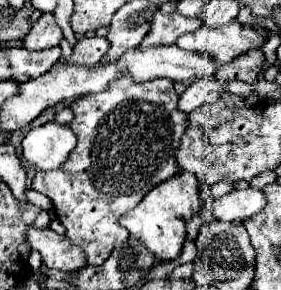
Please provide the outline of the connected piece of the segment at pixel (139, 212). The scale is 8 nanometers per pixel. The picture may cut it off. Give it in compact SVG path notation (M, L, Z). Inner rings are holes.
M178 172L176 178L162 182L152 192L148 192L138 206L120 216L120 224L130 232L130 236L144 242L144 246L156 256L156 260L166 262L174 260L182 252L182 244L186 240L186 222L200 208L200 188L196 186L196 178L192 174Z

